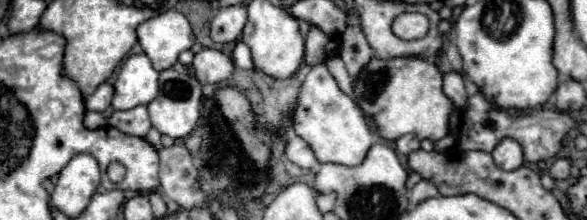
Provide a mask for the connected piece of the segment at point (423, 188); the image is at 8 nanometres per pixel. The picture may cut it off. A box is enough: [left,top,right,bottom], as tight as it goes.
[408,180,438,204]

